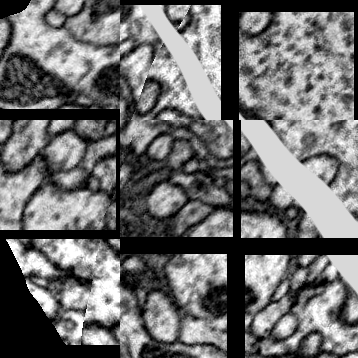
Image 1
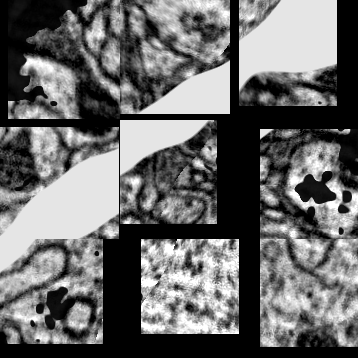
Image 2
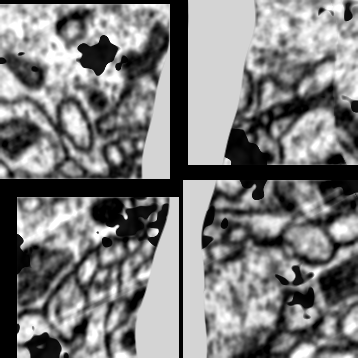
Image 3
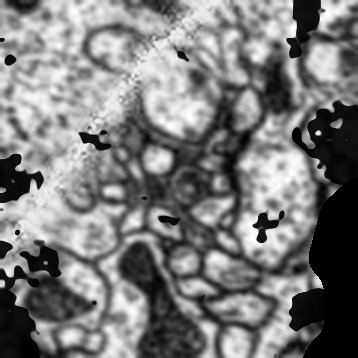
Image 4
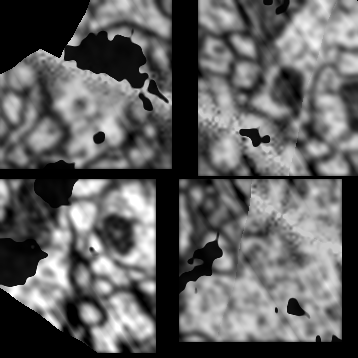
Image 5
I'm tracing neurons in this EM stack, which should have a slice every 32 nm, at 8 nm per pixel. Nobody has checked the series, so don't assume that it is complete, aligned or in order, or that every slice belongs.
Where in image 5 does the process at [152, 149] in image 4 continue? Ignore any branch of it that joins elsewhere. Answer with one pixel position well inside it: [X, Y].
[226, 155]

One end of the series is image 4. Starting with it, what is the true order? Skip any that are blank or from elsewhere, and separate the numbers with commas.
4, 2, 1, 5, 3

